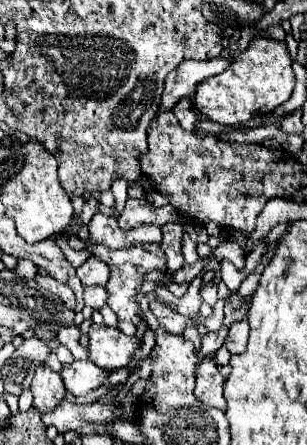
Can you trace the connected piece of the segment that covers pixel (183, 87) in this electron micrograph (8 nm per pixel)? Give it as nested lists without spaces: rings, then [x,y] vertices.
[[[222,57],[208,59],[208,61],[182,61],[168,77],[166,87],[160,101],[160,111],[172,109],[182,97],[190,97],[200,81],[206,77],[214,77],[230,67],[232,61],[226,61]]]

